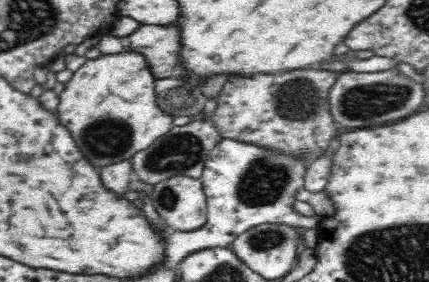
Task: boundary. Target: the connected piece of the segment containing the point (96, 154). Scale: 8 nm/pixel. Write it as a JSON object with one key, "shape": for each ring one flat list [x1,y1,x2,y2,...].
{"shape":[[125,48,118,54,103,54,96,59,88,59,72,78,65,84,59,94,60,102,56,111,60,120,72,131,80,151,92,161,96,168,124,159,131,159,136,152,148,148,160,136,171,131,174,115,160,108,156,96,156,75,152,72,150,61,143,52]]}

